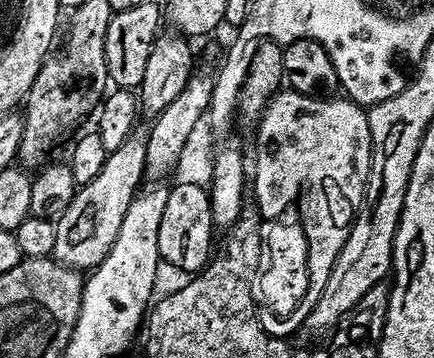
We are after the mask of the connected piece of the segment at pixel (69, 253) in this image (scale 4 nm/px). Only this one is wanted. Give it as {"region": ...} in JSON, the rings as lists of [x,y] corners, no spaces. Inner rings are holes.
{"region":[[[133,134],[128,137],[118,150],[109,152],[98,178],[89,184],[81,184],[75,189],[70,206],[55,221],[56,237],[52,256],[67,268],[91,270],[106,258],[118,230],[122,230],[122,218],[130,210],[130,202],[140,191],[145,179],[146,146],[148,137],[144,134]]]}

